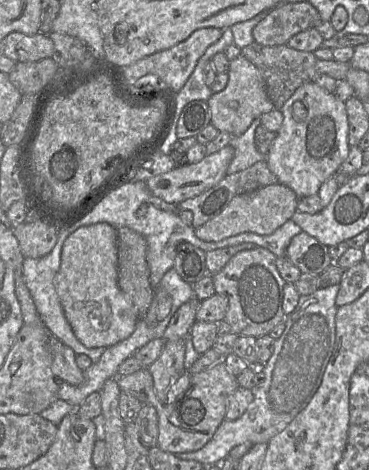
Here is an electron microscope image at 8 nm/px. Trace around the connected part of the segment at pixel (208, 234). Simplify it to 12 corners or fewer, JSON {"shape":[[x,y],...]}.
{"shape":[[276,183],[234,197],[195,230],[207,242],[270,235],[298,197]]}

